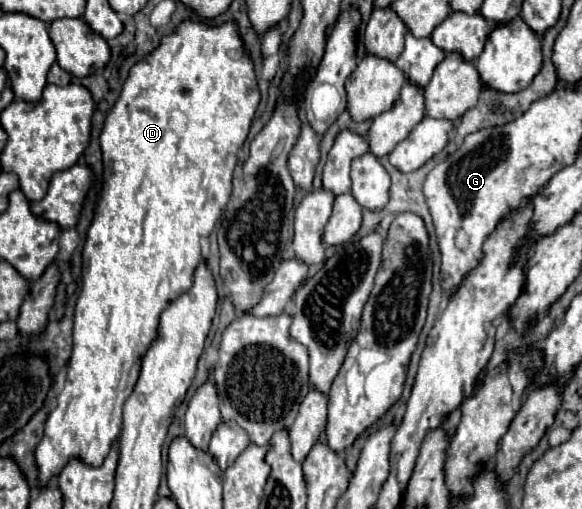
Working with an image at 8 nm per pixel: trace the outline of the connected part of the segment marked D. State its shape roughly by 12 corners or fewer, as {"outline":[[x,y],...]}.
{"outline":[[183,20],[101,132],[41,484],[101,466],[261,102]]}

